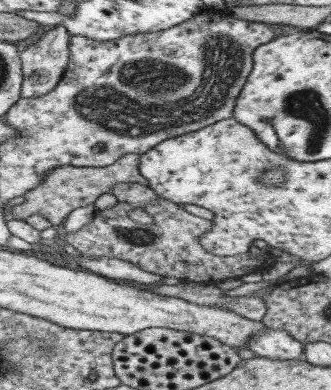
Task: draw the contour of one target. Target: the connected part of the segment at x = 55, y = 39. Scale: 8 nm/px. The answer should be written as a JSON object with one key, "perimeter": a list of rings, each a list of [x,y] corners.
{"perimeter":[[[61,24],[50,25],[39,36],[36,42],[27,45],[18,54],[21,67],[21,84],[19,86],[20,98],[35,98],[46,94],[55,88],[66,69],[69,58],[70,36],[67,29]]]}

